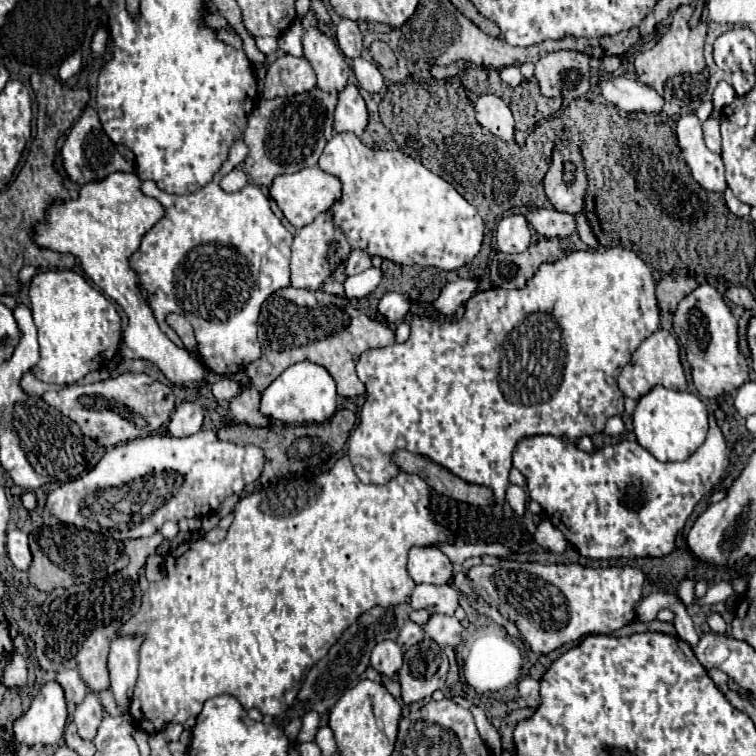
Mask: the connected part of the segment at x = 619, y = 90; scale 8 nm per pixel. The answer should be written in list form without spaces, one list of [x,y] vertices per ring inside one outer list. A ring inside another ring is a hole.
[[[624,75],[610,77],[600,83],[602,95],[616,105],[616,109],[624,113],[642,111],[648,115],[658,115],[664,107],[664,99],[648,85],[638,83],[636,79],[628,79]]]

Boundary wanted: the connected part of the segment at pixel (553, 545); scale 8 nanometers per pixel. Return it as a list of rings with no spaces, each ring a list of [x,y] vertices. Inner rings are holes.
[[[546,519],[540,521],[536,525],[536,533],[534,533],[534,539],[538,545],[542,545],[544,549],[548,551],[554,551],[554,553],[562,553],[568,545],[566,537],[558,531],[558,527],[554,527],[550,520]]]

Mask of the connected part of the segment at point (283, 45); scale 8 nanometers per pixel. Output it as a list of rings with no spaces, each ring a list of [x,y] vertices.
[[[294,21],[290,29],[286,29],[280,37],[280,49],[284,53],[290,53],[290,55],[296,55],[300,57],[302,55],[302,23],[300,21]]]

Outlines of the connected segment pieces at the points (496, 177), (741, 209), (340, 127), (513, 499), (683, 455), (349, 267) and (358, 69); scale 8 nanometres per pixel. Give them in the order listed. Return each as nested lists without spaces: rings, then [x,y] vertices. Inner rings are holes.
[[[388,83],[386,97],[380,103],[380,119],[406,155],[454,185],[454,189],[478,209],[486,223],[486,235],[478,257],[486,259],[490,255],[492,229],[504,213],[544,207],[547,197],[542,179],[552,151],[536,151],[530,155],[516,141],[502,141],[486,131],[476,121],[472,103],[460,83]]]
[[[726,189],[726,191],[724,191],[724,197],[726,197],[726,205],[728,205],[728,209],[730,209],[734,215],[744,217],[744,215],[750,213],[750,205],[738,201],[738,199],[734,197],[734,193],[732,193],[732,189]]]
[[[348,83],[346,89],[338,95],[338,105],[334,111],[334,131],[352,131],[358,137],[368,125],[368,109],[356,85]]]
[[[510,485],[508,491],[506,491],[506,499],[510,503],[510,507],[514,509],[516,515],[524,515],[524,509],[526,509],[526,493],[522,487],[518,485]]]
[[[654,387],[636,403],[632,423],[634,423],[634,433],[638,443],[644,449],[648,449],[658,461],[684,461],[706,439],[708,407],[694,393]]]
[[[352,251],[348,261],[346,261],[346,277],[356,275],[360,271],[366,271],[370,267],[370,255],[366,255],[366,251]]]
[[[362,57],[354,59],[354,75],[358,79],[358,85],[368,93],[378,93],[384,87],[384,77],[380,75],[378,67]]]

